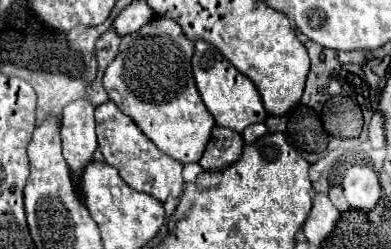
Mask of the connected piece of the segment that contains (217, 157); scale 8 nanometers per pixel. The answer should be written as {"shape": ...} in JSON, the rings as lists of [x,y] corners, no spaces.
{"shape":[[[215,126],[211,132],[211,140],[203,158],[199,160],[203,170],[219,170],[227,168],[235,160],[239,160],[243,152],[243,138],[239,132]]]}

